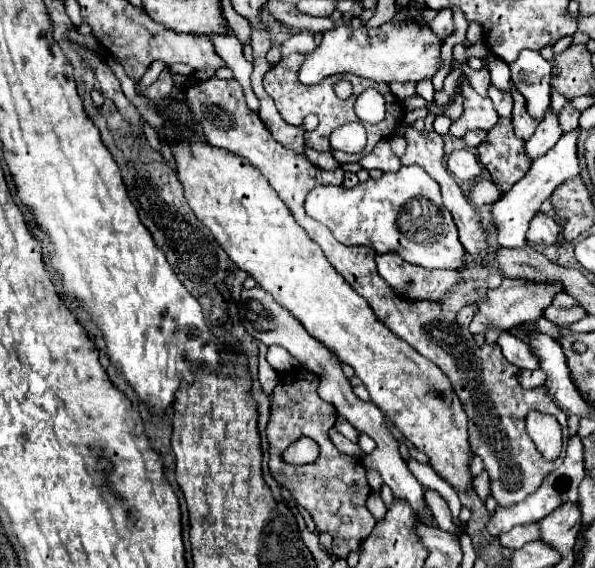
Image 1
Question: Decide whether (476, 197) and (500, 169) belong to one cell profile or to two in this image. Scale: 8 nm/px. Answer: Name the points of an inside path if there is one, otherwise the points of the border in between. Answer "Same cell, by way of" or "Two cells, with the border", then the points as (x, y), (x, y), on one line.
Two cells, with the border (492, 178), (494, 178), (494, 180), (496, 181), (499, 181), (499, 183), (503, 187), (504, 192)

